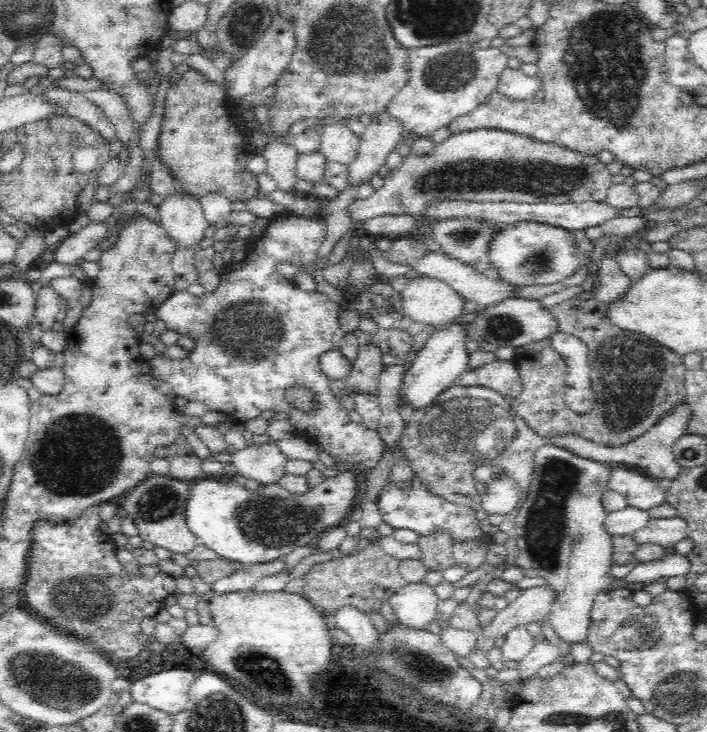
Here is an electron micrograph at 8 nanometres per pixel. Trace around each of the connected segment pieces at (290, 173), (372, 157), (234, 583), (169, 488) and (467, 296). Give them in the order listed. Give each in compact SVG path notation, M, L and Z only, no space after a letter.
M272 137L269 141L262 152L267 163L266 174L273 179L277 190L296 194L295 185L299 181L296 177L298 152L292 144L279 142Z
M387 112L371 119L359 141L357 158L346 168L350 187L369 183L389 154L404 141L404 127L399 120L390 117Z
M276 559L272 562L260 562L257 565L243 565L242 562L232 560L232 566L235 568L232 576L222 578L212 585L212 591L216 595L251 591L262 578L279 574L284 569L284 561Z
M151 475L126 494L121 506L134 519L143 541L176 554L186 554L198 544L196 535L186 524L186 502L192 485L168 475Z
M430 250L424 257L420 257L411 264L414 274L446 281L464 300L476 302L478 308L487 307L495 303L509 299L516 285L512 285L502 279L492 279L476 271L472 265L466 265L462 261L445 255L441 250Z

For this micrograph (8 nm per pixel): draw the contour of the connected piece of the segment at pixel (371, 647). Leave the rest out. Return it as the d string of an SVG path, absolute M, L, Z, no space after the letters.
M346 606L338 610L333 619L336 621L336 628L350 635L354 645L360 647L364 653L374 655L379 650L379 633L368 615L352 606Z

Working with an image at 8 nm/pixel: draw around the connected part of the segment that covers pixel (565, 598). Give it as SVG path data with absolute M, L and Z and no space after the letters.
M542 445L534 455L533 479L526 499L518 506L515 518L515 537L518 555L515 564L520 568L534 568L538 577L546 580L546 586L555 591L555 602L547 617L549 625L558 638L572 644L584 644L588 640L590 614L596 598L606 590L624 588L632 592L642 590L638 584L622 583L612 577L612 536L604 530L603 522L607 512L602 504L603 494L609 490L609 480L613 468L610 465L572 454L559 446Z

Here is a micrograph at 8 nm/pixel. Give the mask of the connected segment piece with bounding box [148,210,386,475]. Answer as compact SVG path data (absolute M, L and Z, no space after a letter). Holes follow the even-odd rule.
M284 211L282 214L279 214L277 217L274 217L269 221L267 227L262 227L260 230L261 236L256 240L254 245L250 250L247 250L247 254L243 260L240 262L231 262L223 268L219 275L219 285L216 287L216 290L210 292L205 292L201 296L195 296L188 291L174 291L157 309L155 316L162 320L166 324L168 330L175 330L182 335L188 335L190 338L194 339L195 347L189 351L189 353L182 359L169 359L165 356L156 356L153 359L148 360L149 363L149 372L151 376L157 378L158 380L163 380L167 382L168 386L171 387L171 392L174 397L182 397L188 400L196 400L202 402L206 405L208 410L212 412L222 412L227 416L227 420L232 419L240 420L247 422L252 419L259 417L260 412L266 412L266 410L273 410L275 414L277 412L286 412L288 414L288 419L294 423L296 426L296 432L302 430L306 432L309 440L316 443L319 447L324 448L324 451L334 458L334 462L339 468L342 469L354 469L356 473L360 475L366 474L369 470L375 468L379 463L381 456L385 453L385 444L382 440L382 437L378 434L377 430L370 430L364 426L361 426L354 421L351 421L348 417L347 410L342 407L340 403L340 398L335 396L329 387L330 379L322 372L322 369L319 365L320 356L324 352L328 352L334 349L338 349L341 343L341 338L345 335L344 331L340 329L338 324L338 312L343 310L338 303L330 301L328 297L318 291L303 291L302 289L296 289L293 279L285 278L280 273L276 271L277 263L288 263L294 264L294 266L302 266L306 268L308 265L314 263L316 260L318 248L322 246L322 243L325 242L326 238L326 223L320 217L315 218L305 218L302 215L297 213L291 213ZM295 387L306 387L314 393L315 400L315 411L312 411L308 414L299 414L296 407L290 407L288 401L286 401L287 393Z

